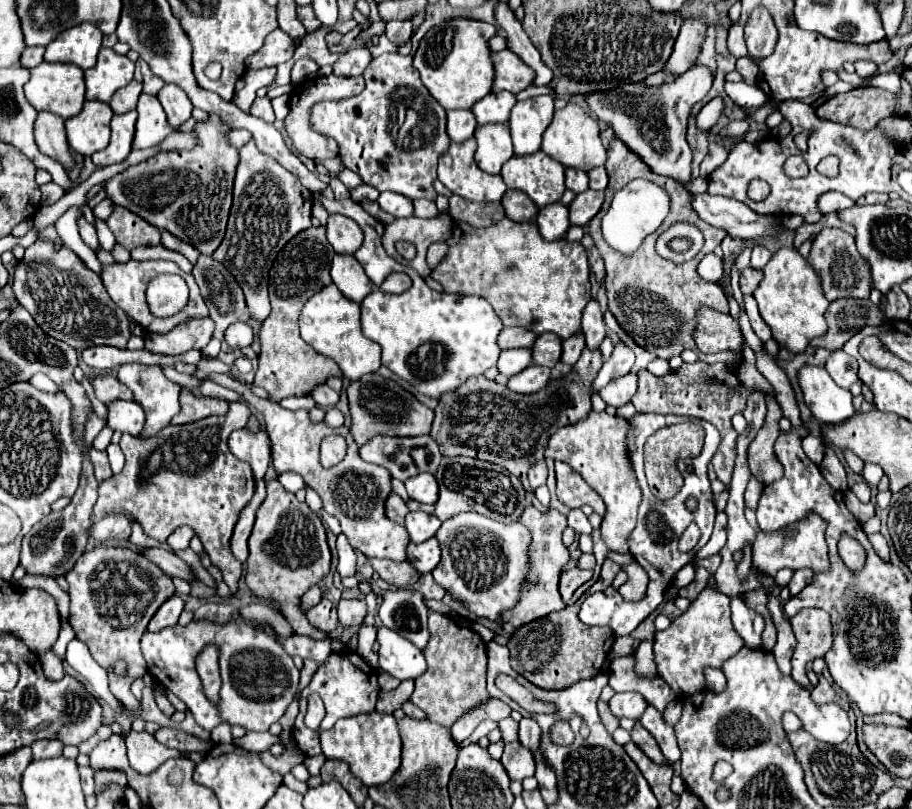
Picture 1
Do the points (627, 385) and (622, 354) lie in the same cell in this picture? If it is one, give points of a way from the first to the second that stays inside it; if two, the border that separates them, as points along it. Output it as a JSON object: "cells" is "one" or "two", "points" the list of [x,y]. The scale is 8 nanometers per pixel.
{"cells":"two","points":[[599,392],[609,383],[613,382],[614,380],[617,380],[617,378],[623,377],[628,373],[632,372]]}

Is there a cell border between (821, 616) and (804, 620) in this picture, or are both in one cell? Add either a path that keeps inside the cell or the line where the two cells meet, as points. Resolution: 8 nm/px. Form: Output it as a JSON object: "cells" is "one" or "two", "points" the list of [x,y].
{"cells":"one","points":[[815,618]]}

